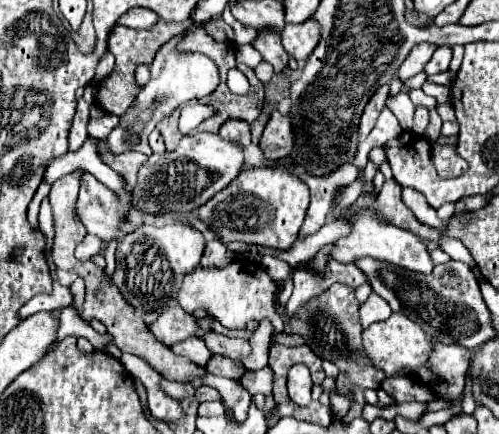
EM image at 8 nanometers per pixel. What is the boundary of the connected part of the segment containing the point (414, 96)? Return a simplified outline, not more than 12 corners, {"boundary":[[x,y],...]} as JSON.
{"boundary":[[413,89],[409,97],[415,106],[434,109],[438,103],[422,89]]}

